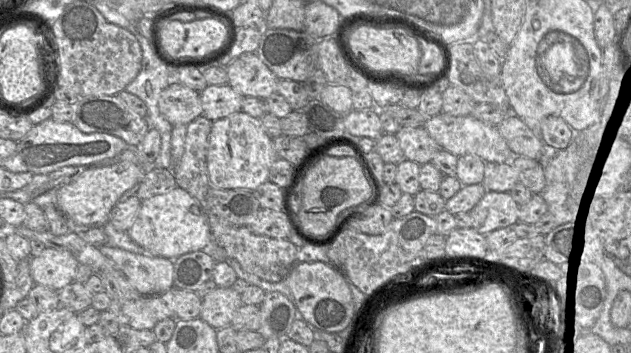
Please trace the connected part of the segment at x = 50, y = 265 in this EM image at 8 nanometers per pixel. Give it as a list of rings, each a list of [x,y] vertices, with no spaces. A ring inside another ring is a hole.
[[[46,247],[37,257],[29,258],[29,265],[35,284],[58,292],[74,282],[79,263],[67,251]]]

